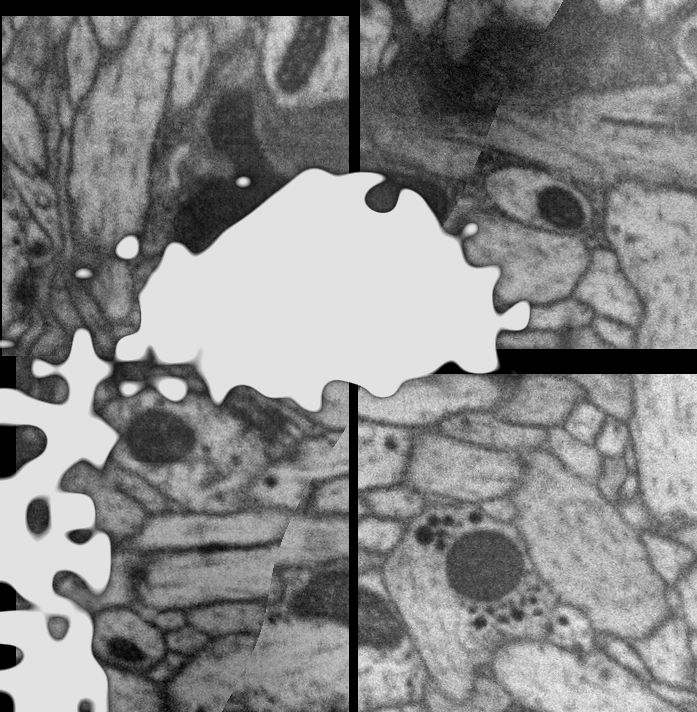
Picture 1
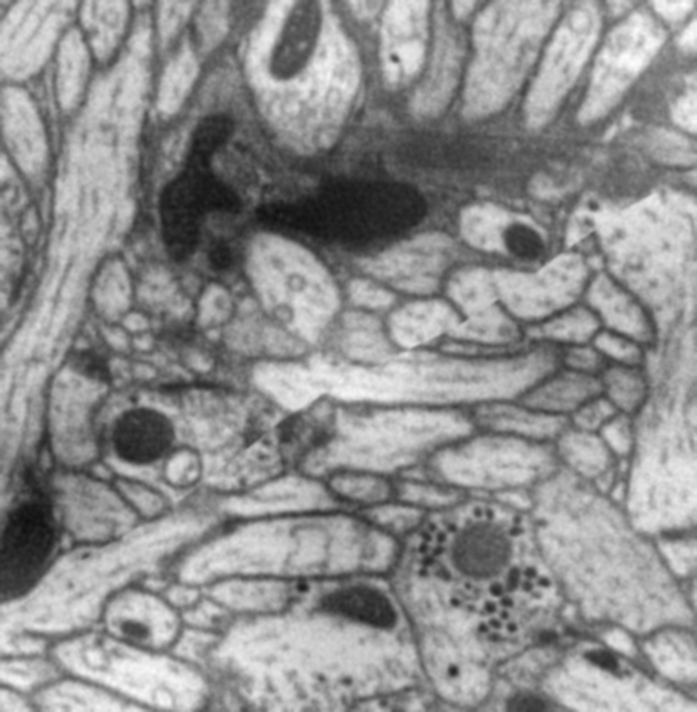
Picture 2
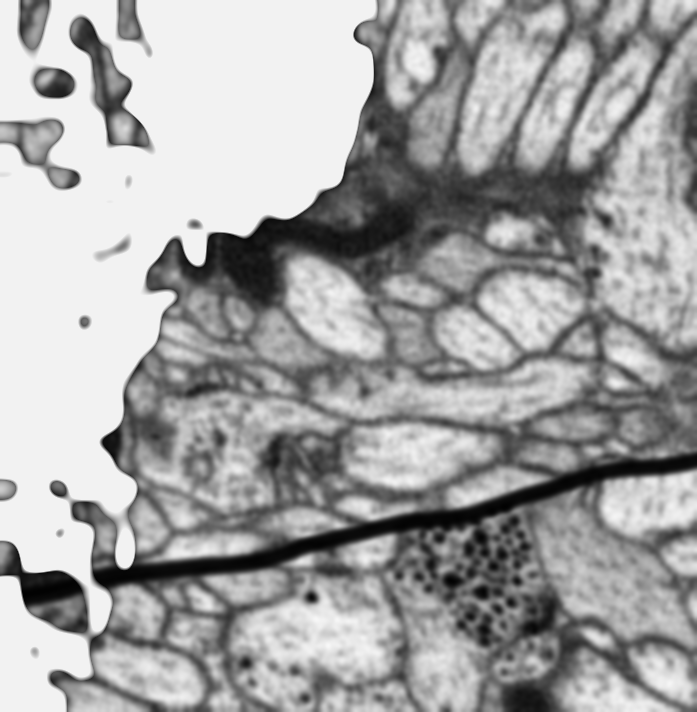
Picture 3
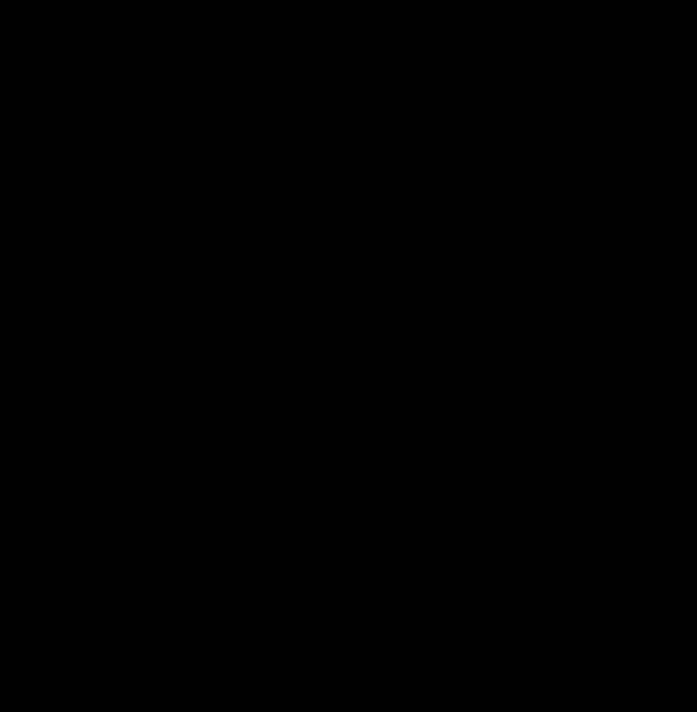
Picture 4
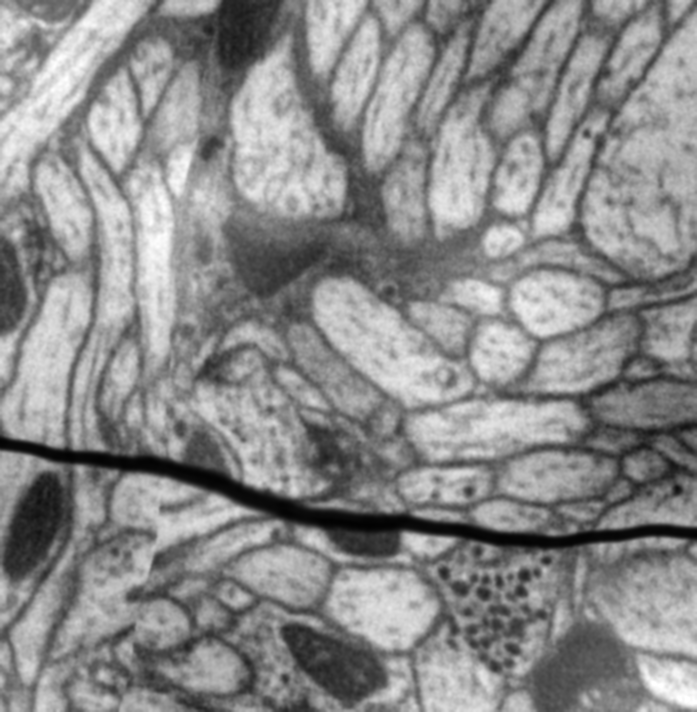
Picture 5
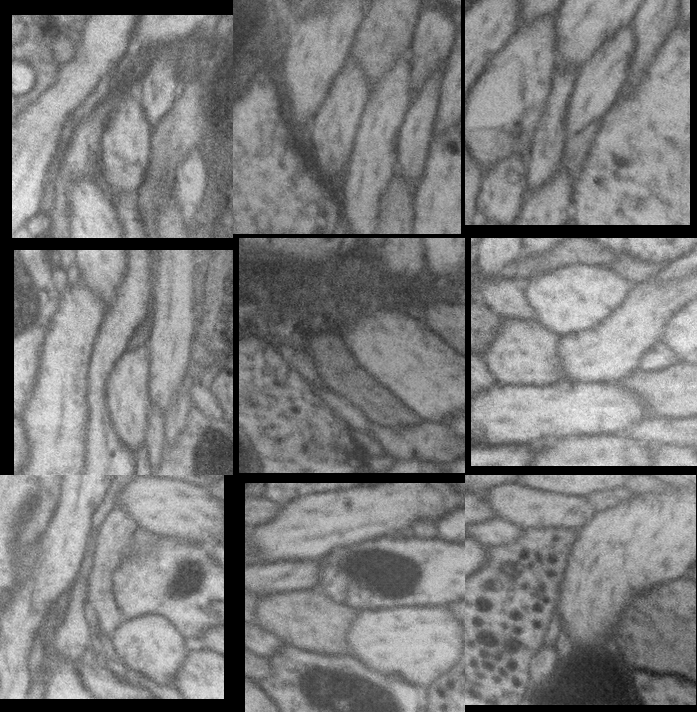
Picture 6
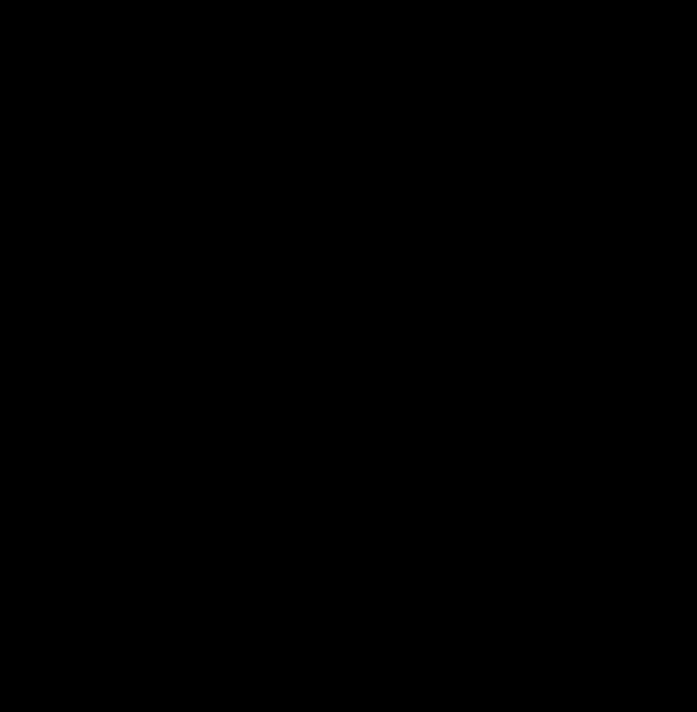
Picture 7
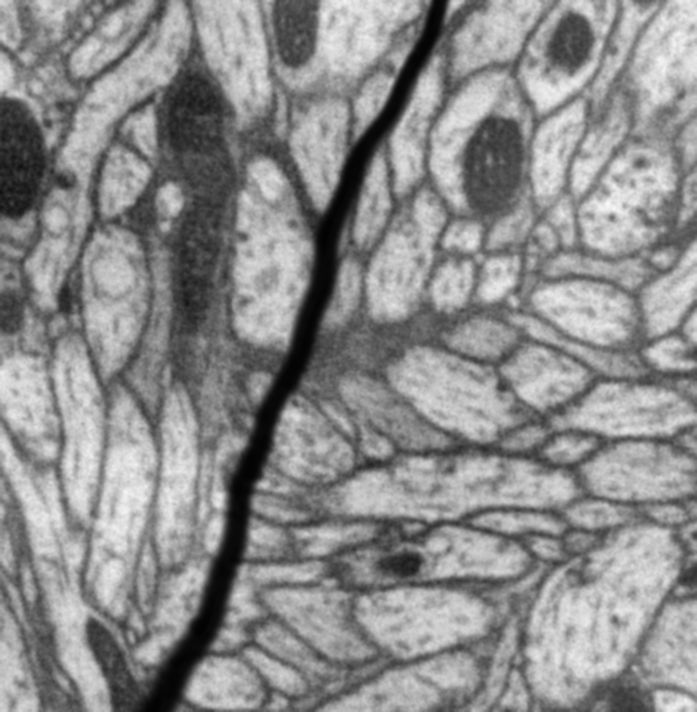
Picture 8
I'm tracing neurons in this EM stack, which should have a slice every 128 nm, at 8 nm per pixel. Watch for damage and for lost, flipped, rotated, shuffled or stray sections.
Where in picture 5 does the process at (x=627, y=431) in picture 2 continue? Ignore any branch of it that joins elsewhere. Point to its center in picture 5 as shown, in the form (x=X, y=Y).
(x=644, y=465)

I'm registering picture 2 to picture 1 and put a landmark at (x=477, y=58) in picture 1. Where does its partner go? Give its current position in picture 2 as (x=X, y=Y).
(x=458, y=60)

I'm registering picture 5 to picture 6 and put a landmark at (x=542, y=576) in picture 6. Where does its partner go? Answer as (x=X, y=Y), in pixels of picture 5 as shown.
(x=548, y=554)

